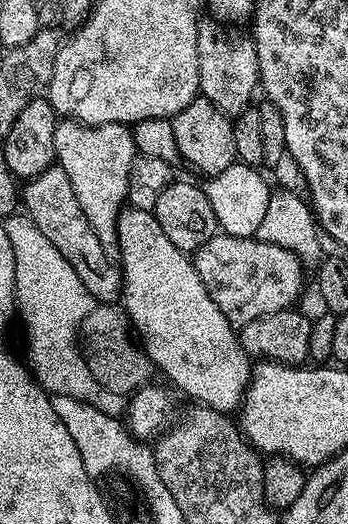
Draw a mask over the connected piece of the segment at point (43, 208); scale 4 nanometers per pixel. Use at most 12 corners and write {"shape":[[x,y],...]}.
{"shape":[[64,167],[20,193],[25,212],[72,263],[95,302],[122,291]]}

